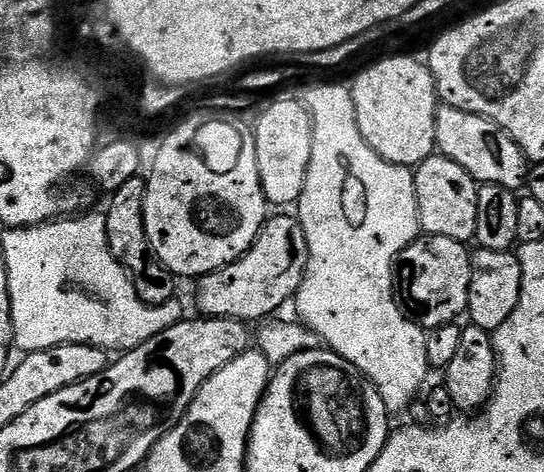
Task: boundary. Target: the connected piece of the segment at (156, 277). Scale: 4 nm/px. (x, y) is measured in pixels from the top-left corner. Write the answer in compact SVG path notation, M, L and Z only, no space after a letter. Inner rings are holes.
M142 176L129 179L119 190L112 192L105 216L109 231L109 247L115 258L125 267L137 287L137 295L147 305L164 305L166 301L176 300L175 284L177 278L161 263L161 259L151 249L149 235L145 231L145 195L147 182Z

